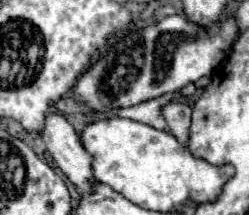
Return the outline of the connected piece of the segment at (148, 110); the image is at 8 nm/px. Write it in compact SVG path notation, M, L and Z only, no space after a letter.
M164 94L160 98L154 98L154 100L136 104L132 108L120 108L116 114L122 116L122 118L128 118L128 120L134 120L134 122L148 124L148 126L158 128L158 130L168 130L168 124L166 124L166 120L162 116L162 108L170 100L172 100L172 94Z

